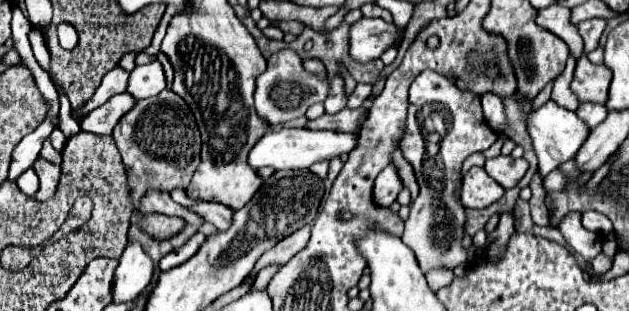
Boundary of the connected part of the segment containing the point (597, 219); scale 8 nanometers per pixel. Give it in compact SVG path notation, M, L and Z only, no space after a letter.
M589 210L582 213L582 225L590 231L601 233L602 235L611 236L613 226L611 221L602 213L594 210Z

